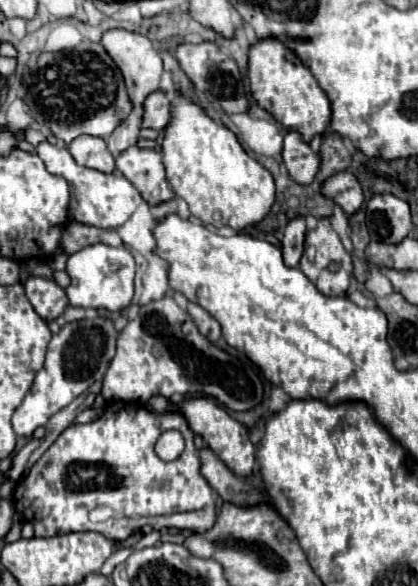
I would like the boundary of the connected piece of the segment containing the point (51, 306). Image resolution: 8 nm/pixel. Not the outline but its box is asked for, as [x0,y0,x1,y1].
[25,277,69,323]

